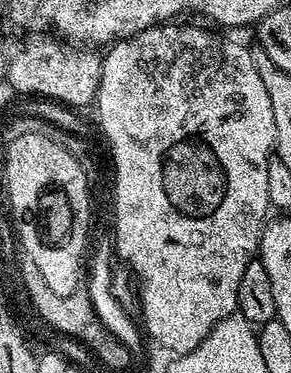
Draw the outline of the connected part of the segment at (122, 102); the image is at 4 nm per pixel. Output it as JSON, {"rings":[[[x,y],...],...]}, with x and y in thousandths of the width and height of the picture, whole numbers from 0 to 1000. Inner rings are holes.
{"rings":[[[577,56],[540,72],[515,72],[440,105],[416,105],[364,129],[340,182],[340,247],[326,255],[323,295],[340,295],[337,343],[364,343],[405,418],[405,571],[409,657],[392,681],[426,708],[471,732],[478,756],[474,815],[505,826],[505,855],[519,887],[605,938],[643,938],[691,925],[773,850],[811,842],[814,775],[828,767],[828,740],[842,710],[880,692],[890,668],[890,633],[921,595],[924,558],[924,426],[945,405],[945,327],[938,282],[924,249],[911,241],[911,217],[883,196],[883,174],[866,129],[832,126],[808,105],[777,105],[766,94],[735,94],[698,72],[598,72]]]}

